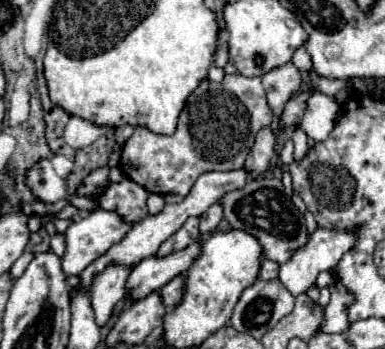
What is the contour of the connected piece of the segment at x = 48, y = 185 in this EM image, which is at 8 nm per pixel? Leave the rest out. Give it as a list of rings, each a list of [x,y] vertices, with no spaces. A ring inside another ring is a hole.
[[[41,160],[27,172],[27,184],[33,190],[33,194],[47,204],[53,204],[63,198],[65,182],[55,174],[49,160]]]

